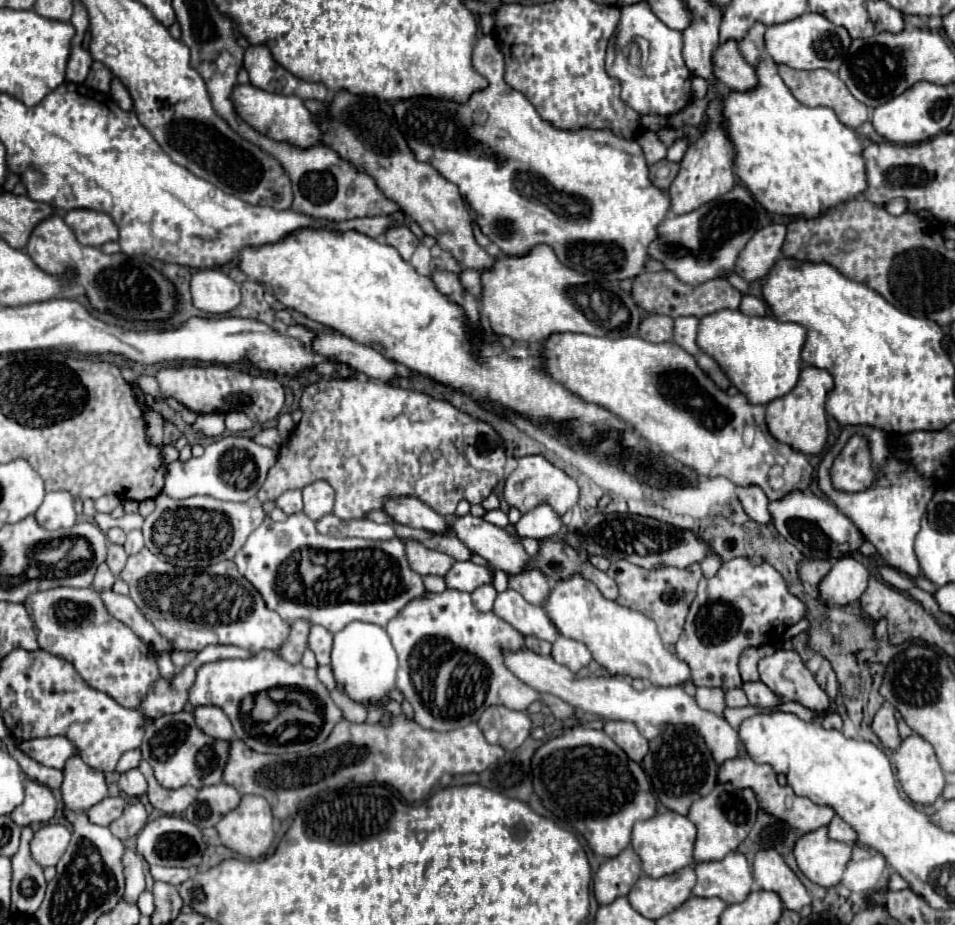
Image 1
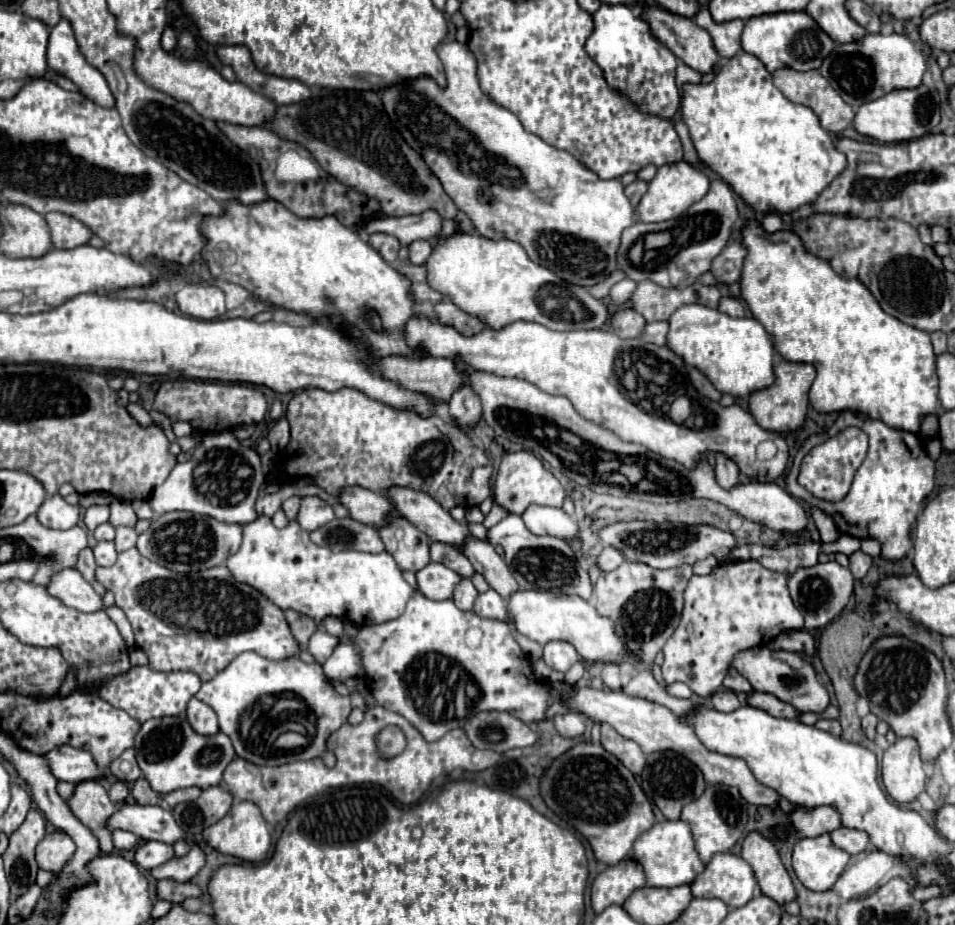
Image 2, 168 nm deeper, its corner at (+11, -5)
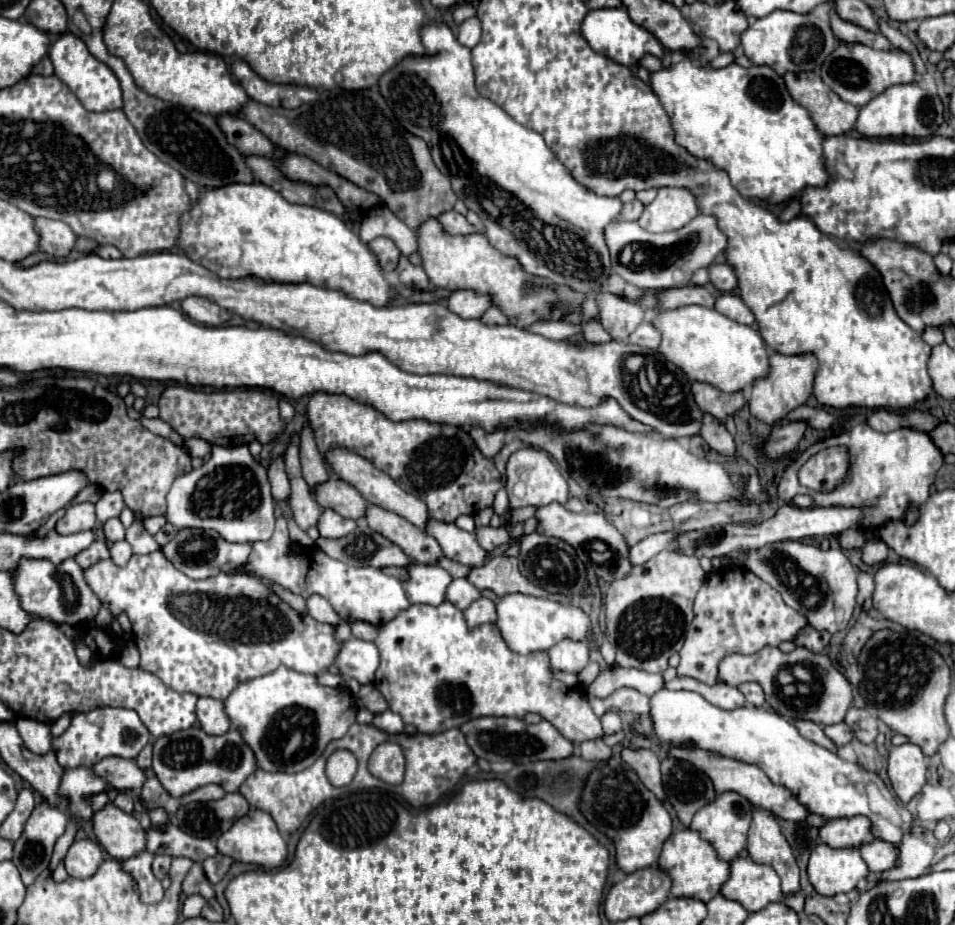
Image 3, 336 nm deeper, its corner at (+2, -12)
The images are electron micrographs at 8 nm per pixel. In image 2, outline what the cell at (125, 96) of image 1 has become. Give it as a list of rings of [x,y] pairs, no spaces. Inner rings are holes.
[[[63,18],[51,28],[47,44],[47,66],[63,76],[67,76],[83,96],[91,98],[95,104],[113,108],[115,98],[107,86],[105,76],[93,68],[77,48],[73,28]]]

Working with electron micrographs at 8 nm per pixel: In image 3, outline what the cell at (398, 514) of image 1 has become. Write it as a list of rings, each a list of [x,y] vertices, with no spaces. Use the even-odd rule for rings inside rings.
[[[328,479],[326,483],[318,485],[314,499],[322,507],[330,507],[342,517],[354,521],[362,519],[368,507],[368,501],[364,501],[364,497],[360,497],[360,493],[356,493],[356,489],[352,489],[352,485],[342,479]]]

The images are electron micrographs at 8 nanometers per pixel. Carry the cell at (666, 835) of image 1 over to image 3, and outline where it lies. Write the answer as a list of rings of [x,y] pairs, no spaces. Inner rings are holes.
[[[692,829],[674,831],[668,837],[668,841],[664,841],[664,849],[658,859],[658,869],[666,871],[672,877],[672,889],[670,889],[672,897],[694,897],[704,903],[708,903],[718,893],[722,883],[730,875],[728,871],[730,865],[726,861],[720,861],[716,857],[714,847],[708,841],[704,841],[700,833]]]

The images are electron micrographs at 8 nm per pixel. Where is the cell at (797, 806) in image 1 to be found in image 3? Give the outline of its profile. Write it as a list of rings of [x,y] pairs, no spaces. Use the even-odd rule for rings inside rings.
[[[844,817],[828,819],[820,827],[820,839],[830,847],[860,847],[870,843],[874,835],[870,833],[868,817]]]

